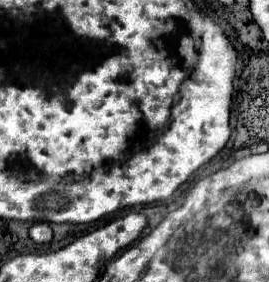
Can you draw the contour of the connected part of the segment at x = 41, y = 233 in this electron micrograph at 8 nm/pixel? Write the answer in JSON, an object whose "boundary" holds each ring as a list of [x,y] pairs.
{"boundary":[[[37,221],[37,223],[31,223],[31,227],[29,227],[29,237],[31,237],[35,243],[49,243],[51,237],[53,237],[53,231],[51,231],[49,223]]]}

